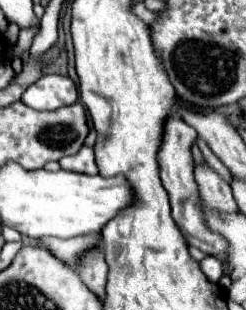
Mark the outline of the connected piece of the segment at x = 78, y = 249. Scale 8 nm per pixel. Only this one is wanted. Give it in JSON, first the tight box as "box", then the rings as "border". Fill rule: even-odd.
{"box":[43,235,101,265],"border":[[[83,235],[83,237],[71,237],[71,239],[43,239],[45,247],[59,257],[61,261],[75,265],[77,257],[89,249],[101,243],[101,235]]]}

